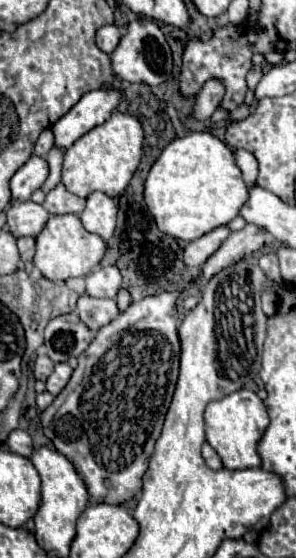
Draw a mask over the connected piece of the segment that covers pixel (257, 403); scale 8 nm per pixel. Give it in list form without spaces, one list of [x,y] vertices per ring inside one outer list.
[[[238,390],[222,400],[210,402],[206,408],[206,440],[222,458],[226,470],[258,468],[262,464],[258,456],[258,442],[266,432],[270,420],[264,402],[252,390]]]

